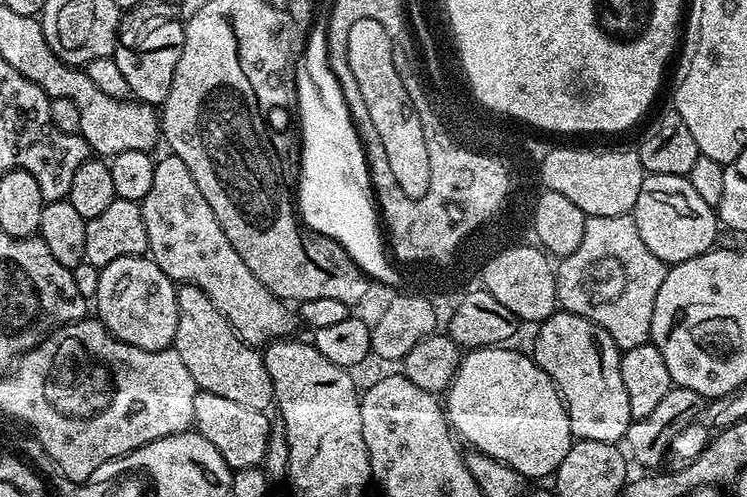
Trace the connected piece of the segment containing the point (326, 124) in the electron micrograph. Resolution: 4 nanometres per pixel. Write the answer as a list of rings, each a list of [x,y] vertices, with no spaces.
[[[304,70],[296,73],[296,107],[300,129],[299,215],[307,227],[309,224],[313,228],[313,233],[338,242],[366,275],[379,282],[384,276],[385,259],[380,254],[380,245],[384,243],[382,224],[372,195],[364,147],[348,108],[339,99],[327,100],[315,78]]]

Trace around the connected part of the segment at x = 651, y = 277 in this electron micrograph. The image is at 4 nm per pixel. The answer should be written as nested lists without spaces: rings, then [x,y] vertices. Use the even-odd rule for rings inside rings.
[[[631,215],[589,216],[584,221],[582,242],[578,242],[578,250],[559,261],[556,299],[563,311],[573,312],[602,326],[602,330],[606,330],[606,334],[610,334],[610,338],[614,338],[614,342],[622,350],[642,346],[649,343],[652,334],[650,322],[654,318],[654,298],[658,298],[662,278],[666,278],[667,273],[664,261],[650,254],[650,246],[642,242],[642,234],[638,234],[638,226]]]

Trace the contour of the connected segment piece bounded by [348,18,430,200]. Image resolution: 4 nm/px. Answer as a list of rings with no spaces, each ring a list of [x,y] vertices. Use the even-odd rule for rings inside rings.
[[[358,18],[358,22],[350,26],[348,61],[350,70],[354,70],[362,99],[366,101],[370,119],[386,150],[386,158],[390,161],[388,169],[394,173],[398,186],[402,186],[402,194],[417,200],[426,194],[426,190],[430,190],[430,154],[426,151],[422,122],[406,94],[406,87],[402,86],[402,78],[398,78],[392,40],[393,33],[388,32],[382,22],[374,22],[374,18]]]

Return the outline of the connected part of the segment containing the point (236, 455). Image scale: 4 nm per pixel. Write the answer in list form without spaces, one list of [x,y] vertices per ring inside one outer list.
[[[200,390],[194,398],[192,422],[195,431],[224,455],[228,467],[239,470],[263,465],[273,423],[268,415],[267,411],[254,410],[254,406],[242,406],[239,402],[233,402],[231,398],[222,398],[222,394],[210,394]]]

